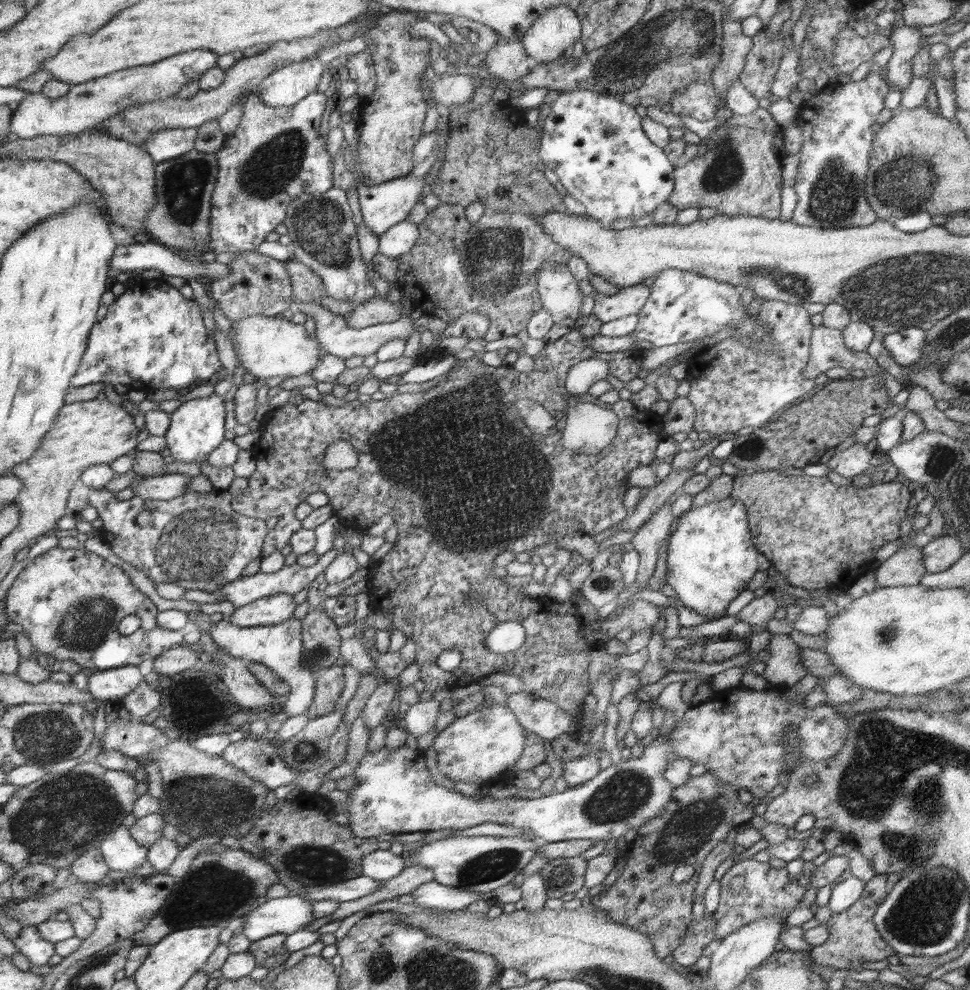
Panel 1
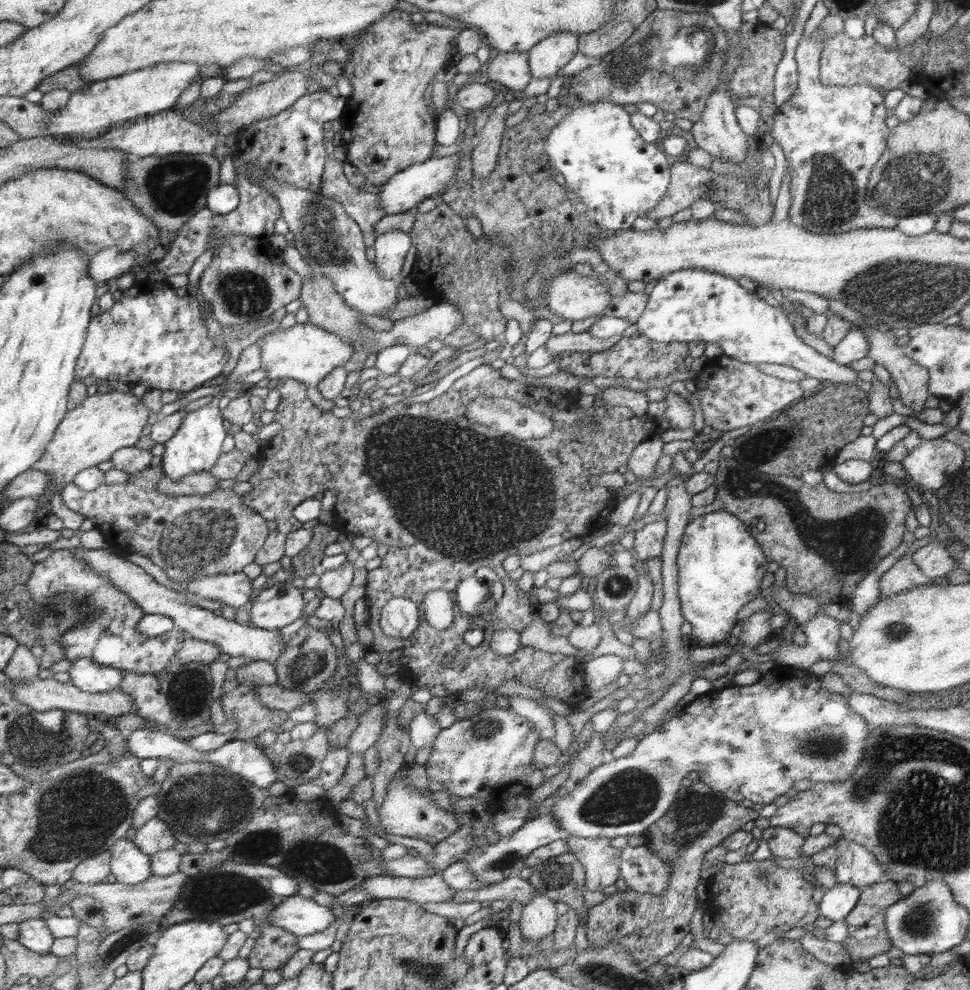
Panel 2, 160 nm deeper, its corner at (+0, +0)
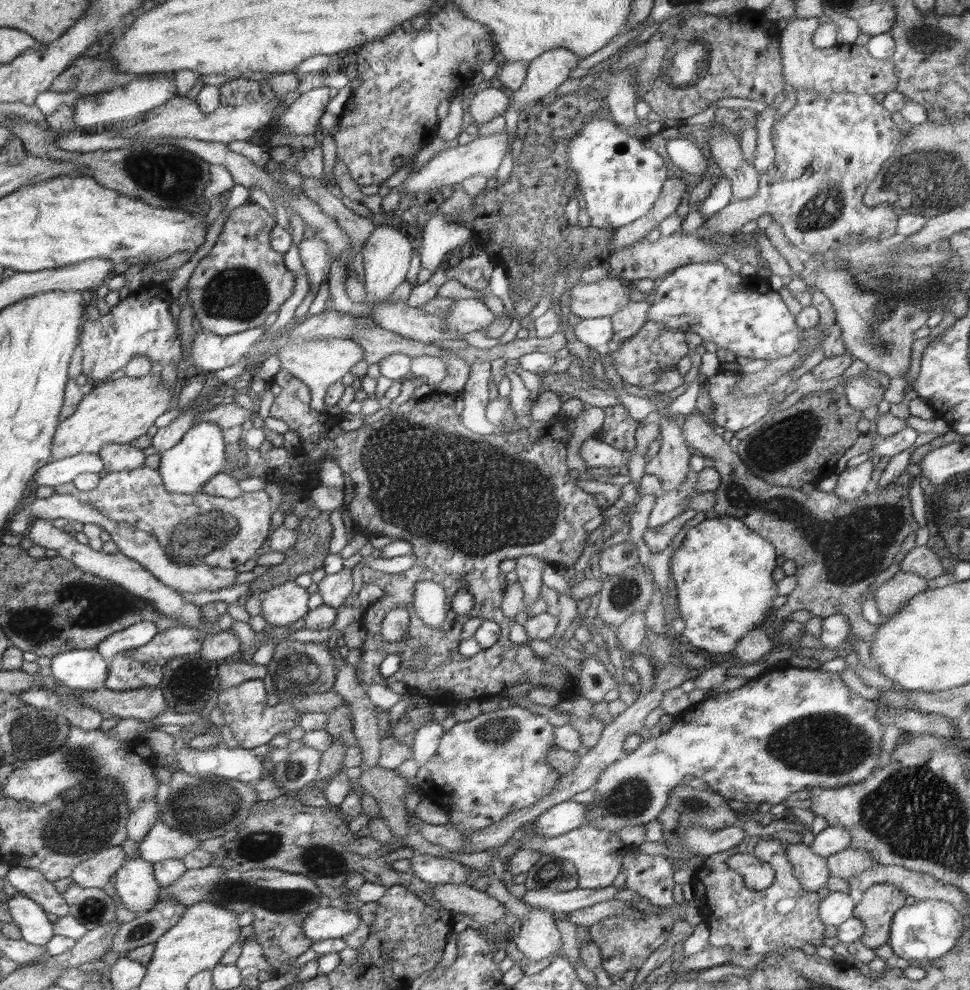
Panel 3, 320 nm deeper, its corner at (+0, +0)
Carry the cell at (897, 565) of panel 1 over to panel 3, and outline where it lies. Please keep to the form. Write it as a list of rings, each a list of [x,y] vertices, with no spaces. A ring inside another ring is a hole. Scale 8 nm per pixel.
[[[899,571],[891,580],[875,587],[875,603],[883,621],[905,608],[911,598],[924,592],[931,583],[914,573]]]

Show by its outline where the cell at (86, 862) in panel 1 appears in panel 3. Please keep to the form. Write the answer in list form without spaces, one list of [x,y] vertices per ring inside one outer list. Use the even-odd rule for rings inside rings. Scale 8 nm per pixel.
[[[120,845],[111,846],[87,858],[72,871],[72,880],[82,888],[104,889],[127,859]]]

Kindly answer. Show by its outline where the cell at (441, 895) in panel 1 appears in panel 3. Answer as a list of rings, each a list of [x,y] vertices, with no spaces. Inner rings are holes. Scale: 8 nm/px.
[[[614,885],[601,889],[575,888],[571,891],[556,891],[552,889],[527,890],[520,899],[536,909],[546,909],[554,912],[574,912],[580,908],[588,908],[599,902],[612,900],[619,892]]]

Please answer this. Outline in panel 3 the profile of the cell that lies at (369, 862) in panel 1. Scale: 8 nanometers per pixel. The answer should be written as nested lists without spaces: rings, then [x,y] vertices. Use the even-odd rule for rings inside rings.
[[[416,853],[411,858],[411,870],[420,880],[434,884],[464,885],[471,873],[468,865],[446,857]]]

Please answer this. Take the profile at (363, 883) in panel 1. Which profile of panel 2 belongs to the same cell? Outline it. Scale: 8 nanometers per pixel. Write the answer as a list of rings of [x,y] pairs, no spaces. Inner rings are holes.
[[[440,874],[431,877],[374,876],[359,884],[374,899],[406,899],[415,903],[448,902],[457,892]]]

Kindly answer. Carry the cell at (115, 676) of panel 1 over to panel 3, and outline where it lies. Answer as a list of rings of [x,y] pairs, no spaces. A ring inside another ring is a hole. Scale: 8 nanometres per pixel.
[[[96,649],[68,650],[53,656],[49,667],[52,670],[52,676],[68,688],[96,690],[102,685],[105,686],[109,662],[105,661]]]

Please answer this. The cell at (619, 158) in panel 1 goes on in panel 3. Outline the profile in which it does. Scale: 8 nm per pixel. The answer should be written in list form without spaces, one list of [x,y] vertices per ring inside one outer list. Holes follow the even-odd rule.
[[[595,118],[587,122],[566,143],[566,162],[571,172],[574,172],[574,181],[580,182],[580,199],[583,206],[589,211],[591,227],[597,229],[617,229],[637,221],[654,206],[658,200],[665,180],[668,180],[668,168],[665,164],[666,157],[657,151],[646,147],[640,138],[630,138],[617,129],[616,122],[610,118]]]

